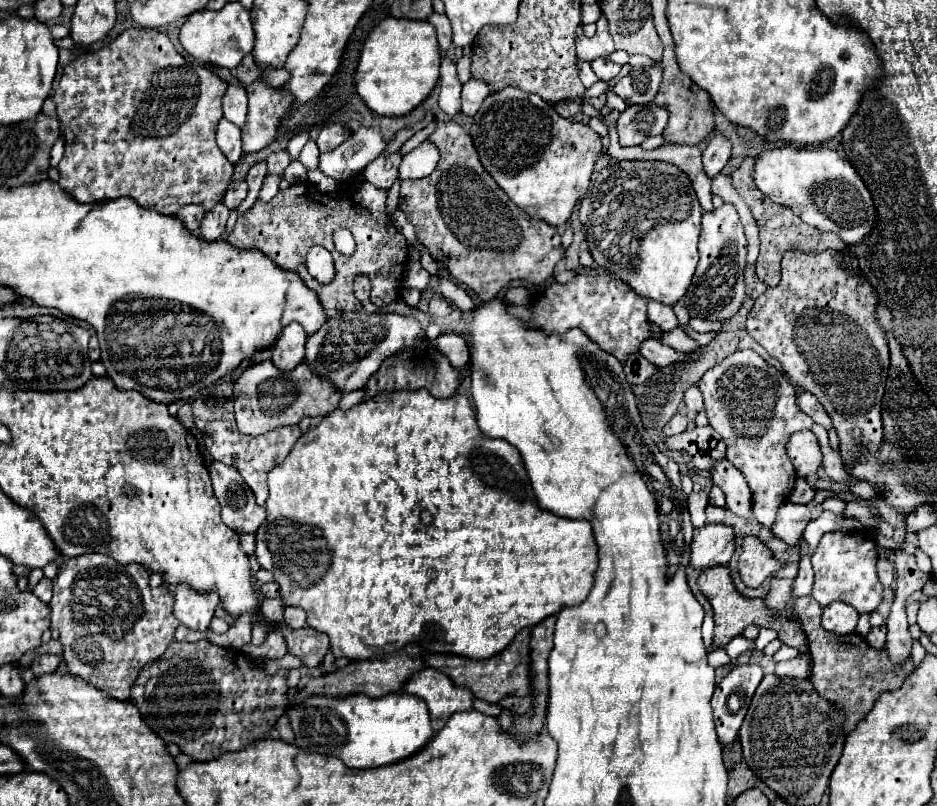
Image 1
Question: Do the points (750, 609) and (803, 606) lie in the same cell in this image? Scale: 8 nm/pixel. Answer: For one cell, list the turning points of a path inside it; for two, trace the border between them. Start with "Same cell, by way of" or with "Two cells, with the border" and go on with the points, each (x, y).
Two cells, with the border (765, 600), (768, 608), (771, 608), (774, 612), (782, 613), (792, 606), (794, 618), (801, 624), (808, 638), (809, 654)

